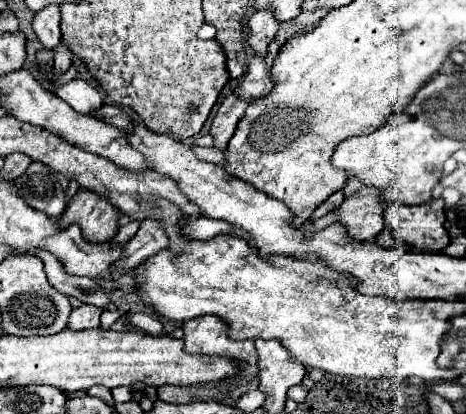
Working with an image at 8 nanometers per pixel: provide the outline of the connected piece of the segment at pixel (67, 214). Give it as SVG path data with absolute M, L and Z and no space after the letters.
M78 190L78 194L66 204L62 216L58 216L60 228L68 228L70 224L78 224L82 236L92 244L102 244L118 232L118 208L110 206L104 196L90 190Z

